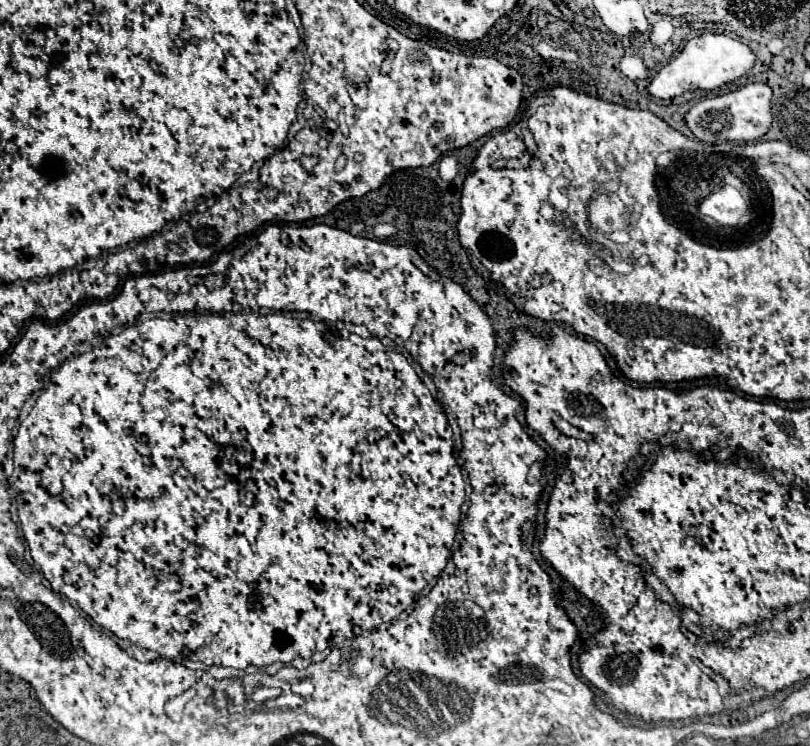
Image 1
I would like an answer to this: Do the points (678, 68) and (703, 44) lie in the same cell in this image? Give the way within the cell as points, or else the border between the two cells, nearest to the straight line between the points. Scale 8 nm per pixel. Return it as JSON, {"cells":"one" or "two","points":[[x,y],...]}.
{"cells":"one","points":[[690,68]]}

